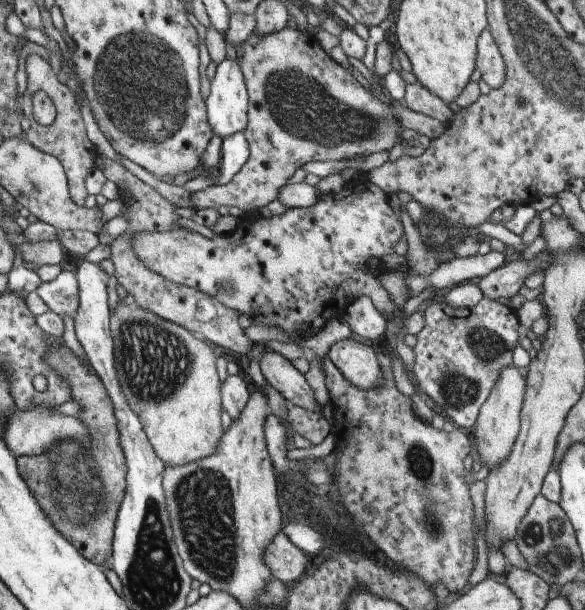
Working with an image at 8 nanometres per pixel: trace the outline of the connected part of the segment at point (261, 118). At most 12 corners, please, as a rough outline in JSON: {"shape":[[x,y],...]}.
{"shape":[[314,34],[242,42],[249,158],[198,210],[274,201],[298,167],[390,151],[392,100]]}

